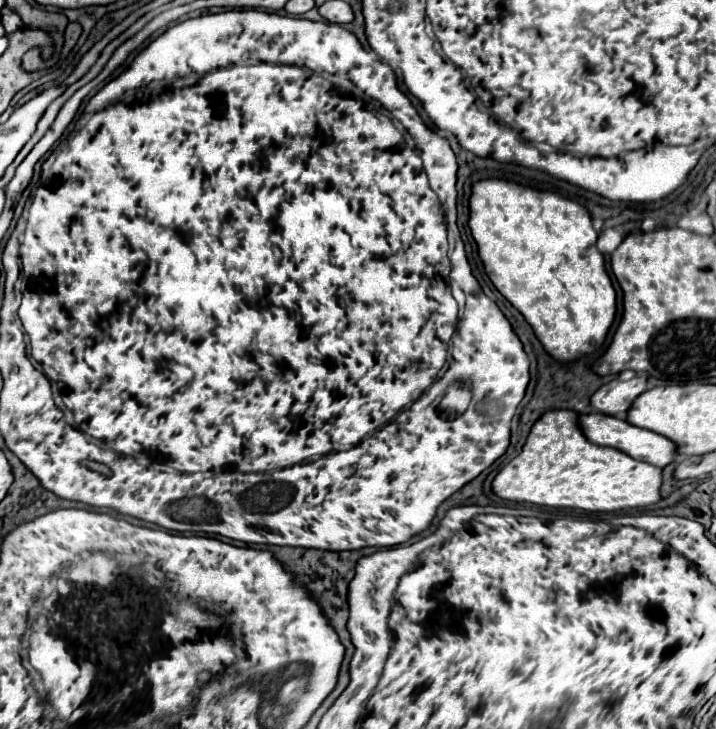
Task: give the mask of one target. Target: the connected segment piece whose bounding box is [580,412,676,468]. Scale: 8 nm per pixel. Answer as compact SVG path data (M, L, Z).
M596 412L596 414L584 414L584 416L580 416L580 426L582 426L586 438L590 438L590 442L622 450L628 456L632 456L634 460L648 462L648 464L658 466L658 468L664 468L670 462L674 462L676 444L672 440L668 440L668 438L656 434L656 432L650 432L650 430L644 430L644 428L636 428L636 426L632 426L626 420L620 420L620 418L614 418L614 416L604 416L604 414Z

